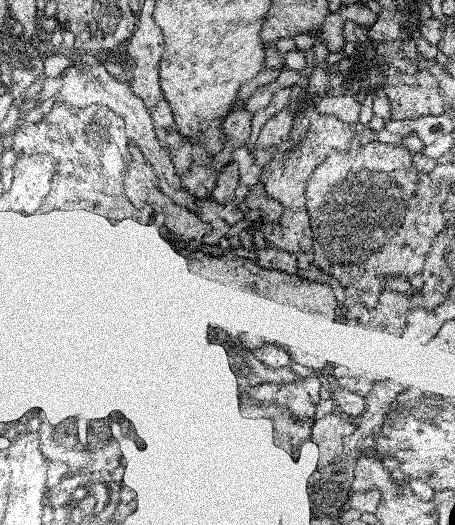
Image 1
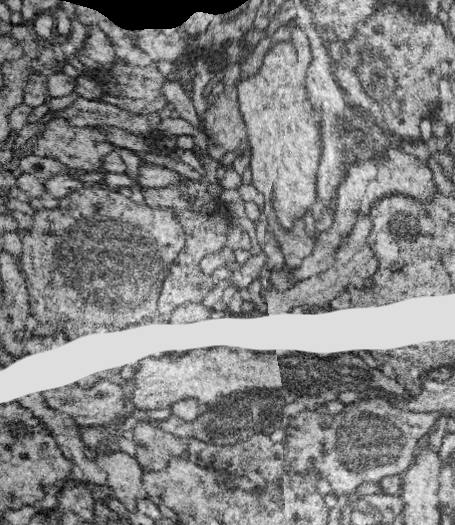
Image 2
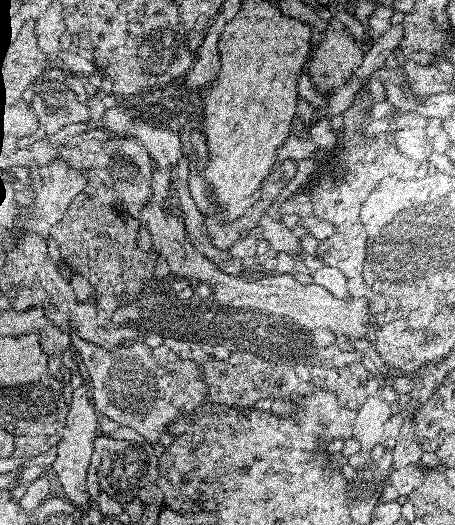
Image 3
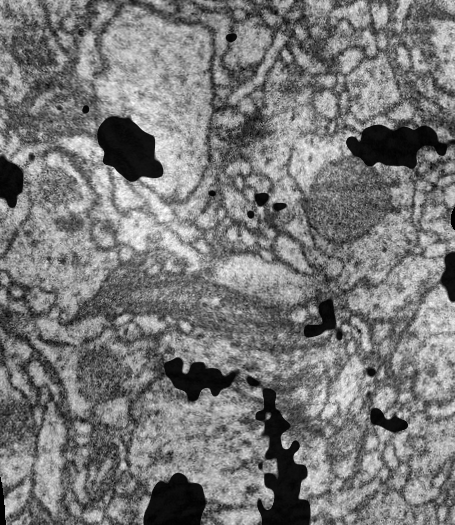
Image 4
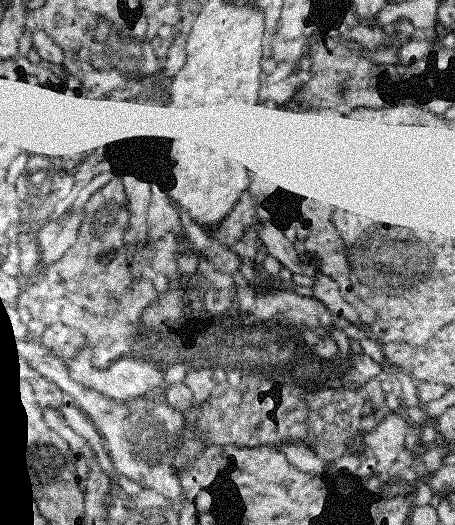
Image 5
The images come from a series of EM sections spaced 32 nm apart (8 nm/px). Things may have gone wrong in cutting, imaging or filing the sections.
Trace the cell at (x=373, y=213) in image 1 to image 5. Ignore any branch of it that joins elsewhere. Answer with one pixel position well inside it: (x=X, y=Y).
(x=399, y=259)

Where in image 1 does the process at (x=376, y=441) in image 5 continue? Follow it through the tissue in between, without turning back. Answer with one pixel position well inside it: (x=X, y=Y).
(x=327, y=432)

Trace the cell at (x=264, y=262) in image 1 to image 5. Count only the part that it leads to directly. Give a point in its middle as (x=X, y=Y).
(x=325, y=291)

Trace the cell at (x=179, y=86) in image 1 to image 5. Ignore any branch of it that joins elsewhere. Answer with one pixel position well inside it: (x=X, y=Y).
(x=199, y=161)

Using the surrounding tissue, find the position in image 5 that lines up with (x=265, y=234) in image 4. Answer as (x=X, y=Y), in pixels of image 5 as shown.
(x=302, y=270)

